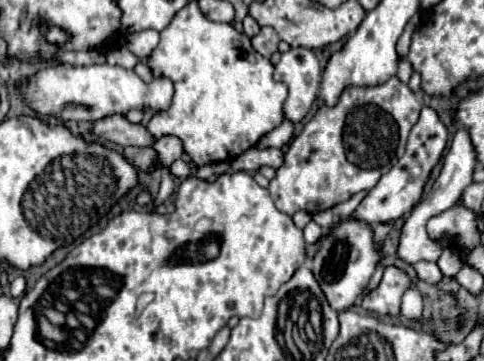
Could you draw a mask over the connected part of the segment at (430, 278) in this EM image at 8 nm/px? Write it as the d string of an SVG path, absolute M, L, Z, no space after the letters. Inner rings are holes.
M417 262L415 272L421 280L425 280L429 284L437 284L437 282L443 280L443 274L441 274L437 262Z

